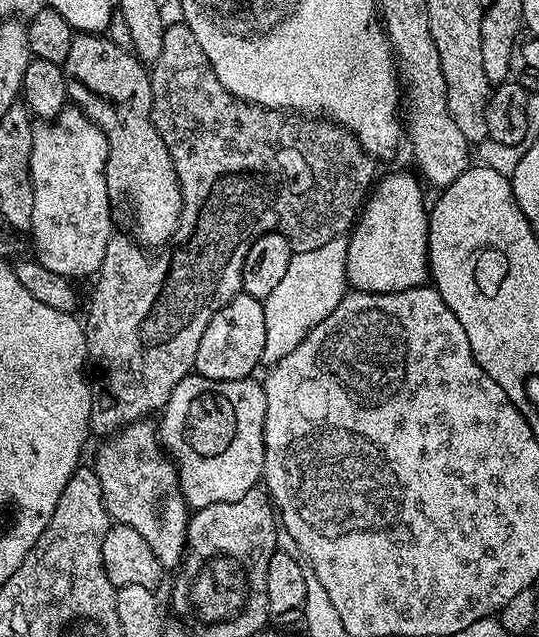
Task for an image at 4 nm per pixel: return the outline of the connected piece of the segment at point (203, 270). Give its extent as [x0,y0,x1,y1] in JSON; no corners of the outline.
[83,24,374,435]

